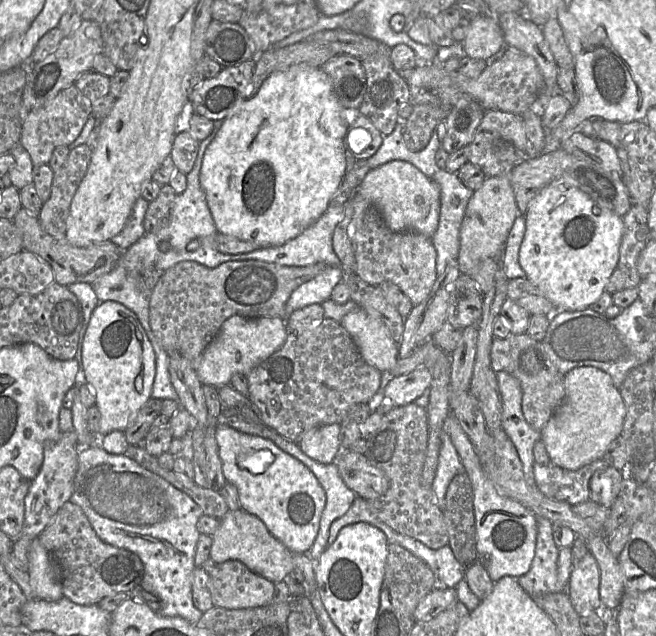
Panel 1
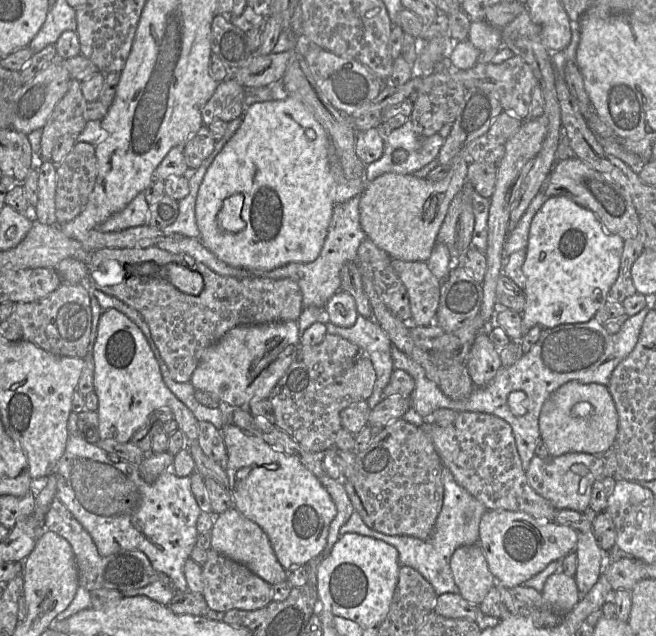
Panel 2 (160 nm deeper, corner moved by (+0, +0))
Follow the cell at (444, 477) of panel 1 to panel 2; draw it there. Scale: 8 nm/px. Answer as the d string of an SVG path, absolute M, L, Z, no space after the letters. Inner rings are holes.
M443 464L442 480L444 486L443 504L430 538L421 540L412 536L383 534L369 528L355 510L348 521L340 528L339 537L346 533L357 533L382 540L397 549L400 564L410 566L418 571L432 585L437 596L443 593L460 594L452 575L450 559L458 547L479 544L479 524L487 509L455 481L451 471Z

